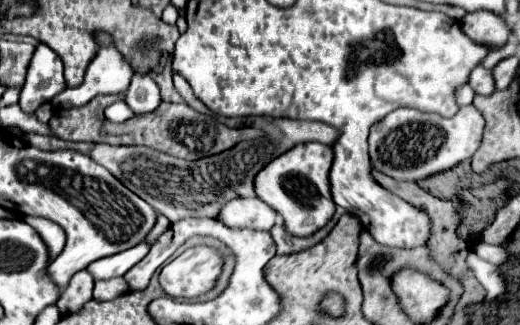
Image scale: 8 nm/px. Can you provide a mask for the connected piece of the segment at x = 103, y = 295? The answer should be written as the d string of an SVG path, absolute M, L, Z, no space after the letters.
M113 278L113 280L95 282L93 298L97 298L97 300L111 300L113 296L117 298L119 294L125 294L125 292L127 292L127 286L125 286L123 278Z

